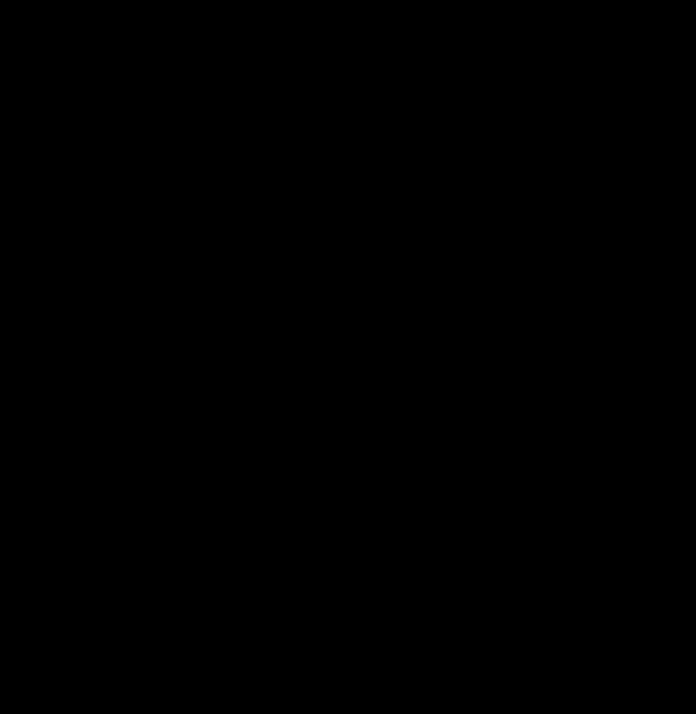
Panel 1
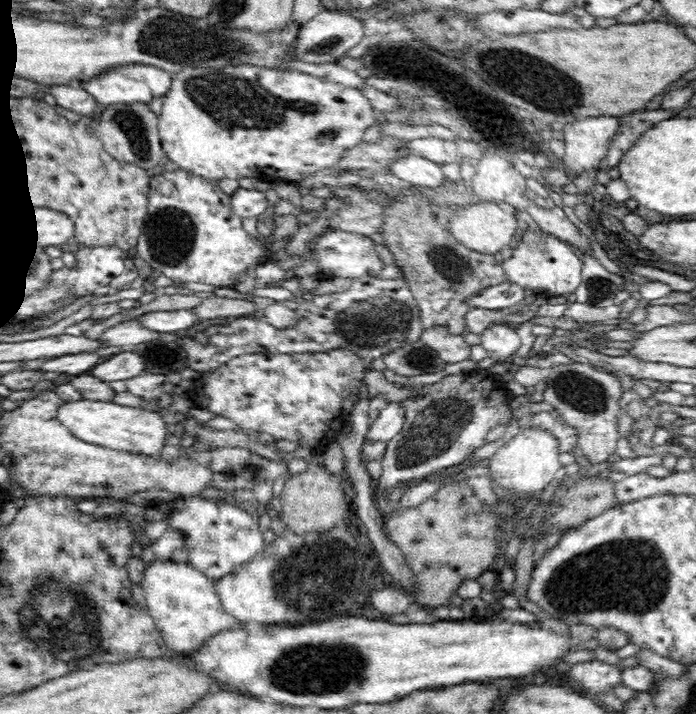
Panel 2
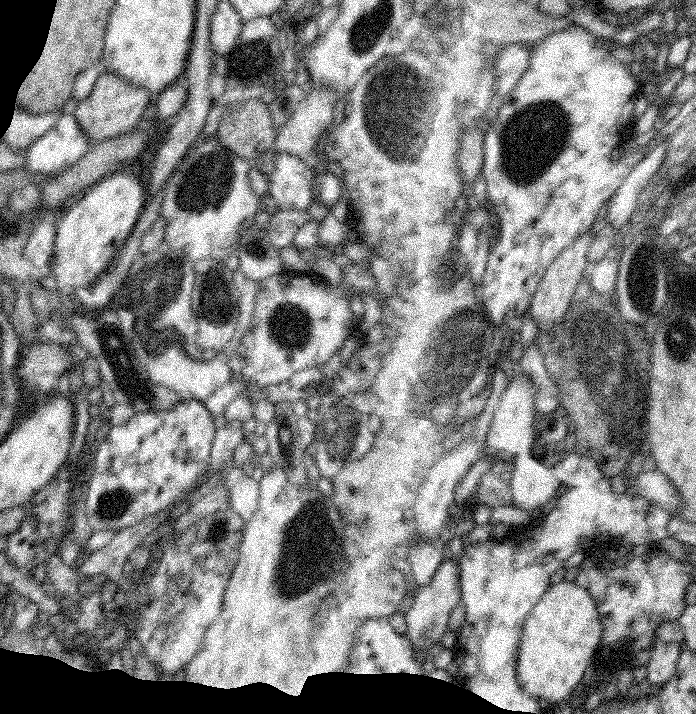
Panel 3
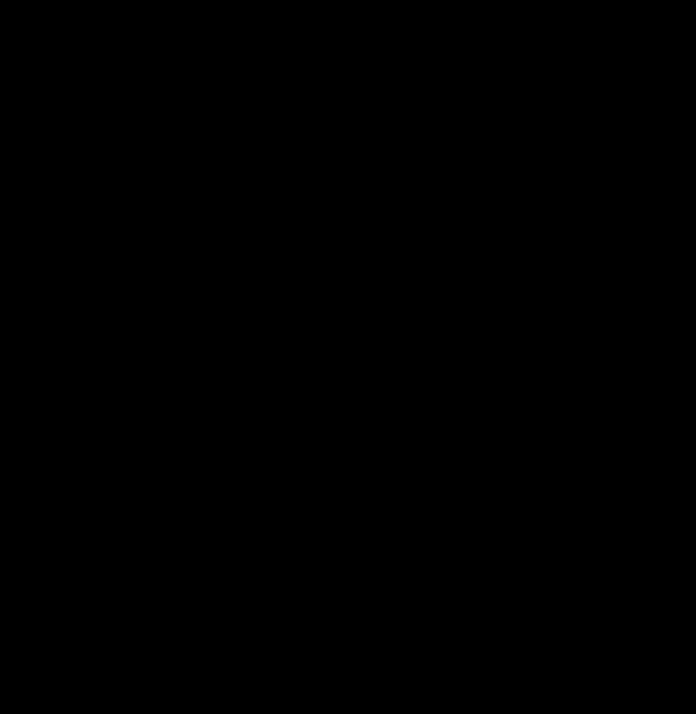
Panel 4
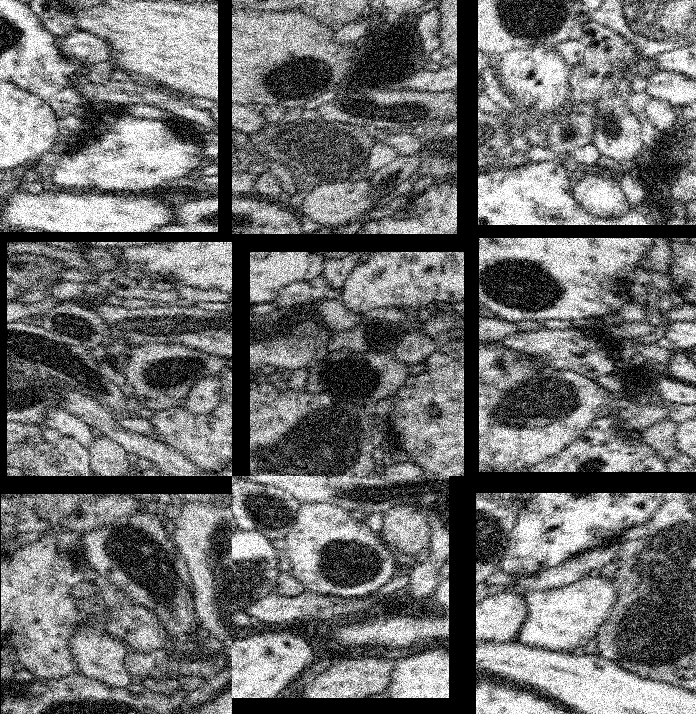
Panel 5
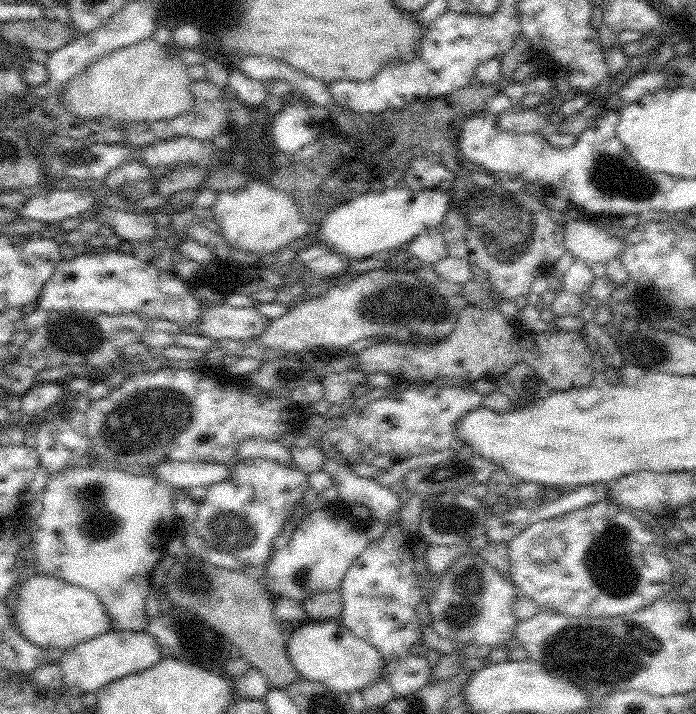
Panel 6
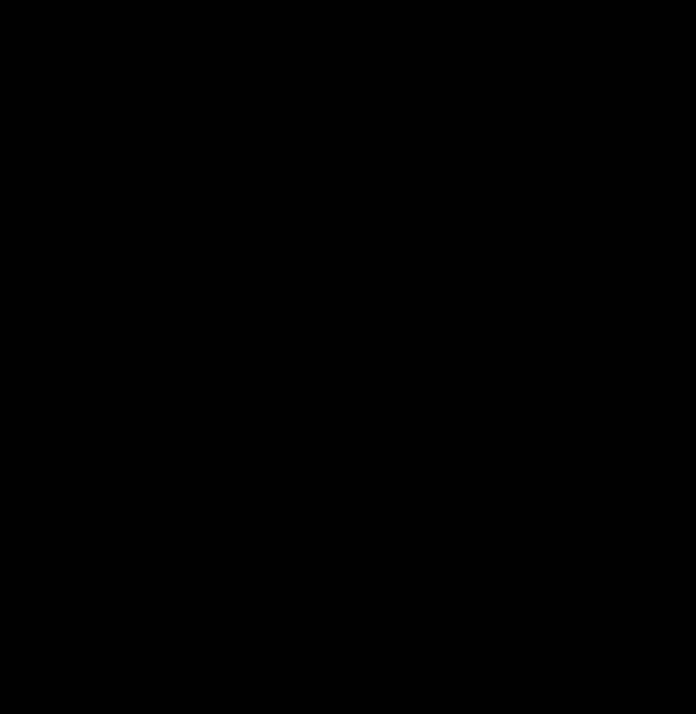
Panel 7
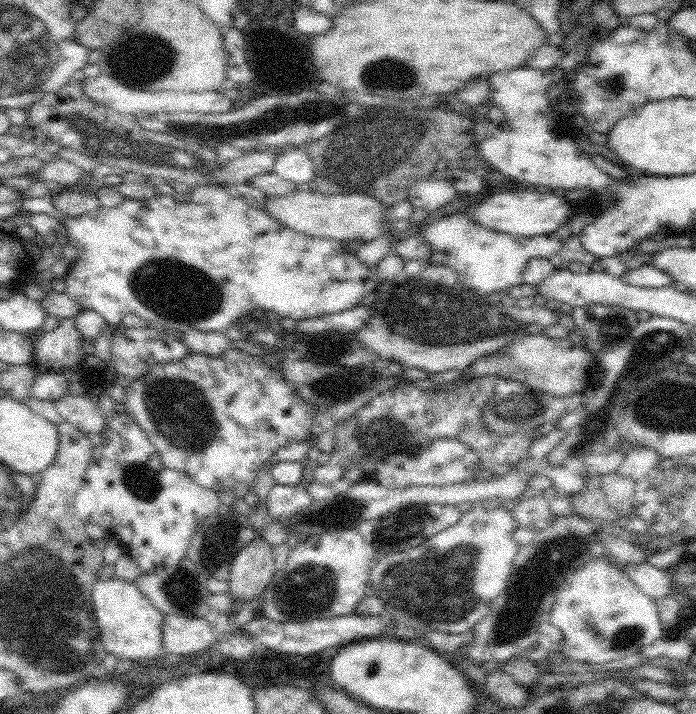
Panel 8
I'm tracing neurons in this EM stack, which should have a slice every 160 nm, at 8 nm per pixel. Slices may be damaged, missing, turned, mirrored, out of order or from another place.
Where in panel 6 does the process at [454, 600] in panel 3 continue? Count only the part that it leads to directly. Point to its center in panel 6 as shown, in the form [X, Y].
[580, 238]

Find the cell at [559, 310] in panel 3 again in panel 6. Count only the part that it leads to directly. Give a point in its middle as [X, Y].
[256, 220]

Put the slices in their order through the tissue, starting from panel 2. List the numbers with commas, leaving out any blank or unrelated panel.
2, 5, 8, 3, 6

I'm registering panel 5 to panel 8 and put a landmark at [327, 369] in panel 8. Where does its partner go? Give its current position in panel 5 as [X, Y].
[381, 365]

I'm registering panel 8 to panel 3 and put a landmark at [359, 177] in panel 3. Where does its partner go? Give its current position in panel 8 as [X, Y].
[244, 451]

